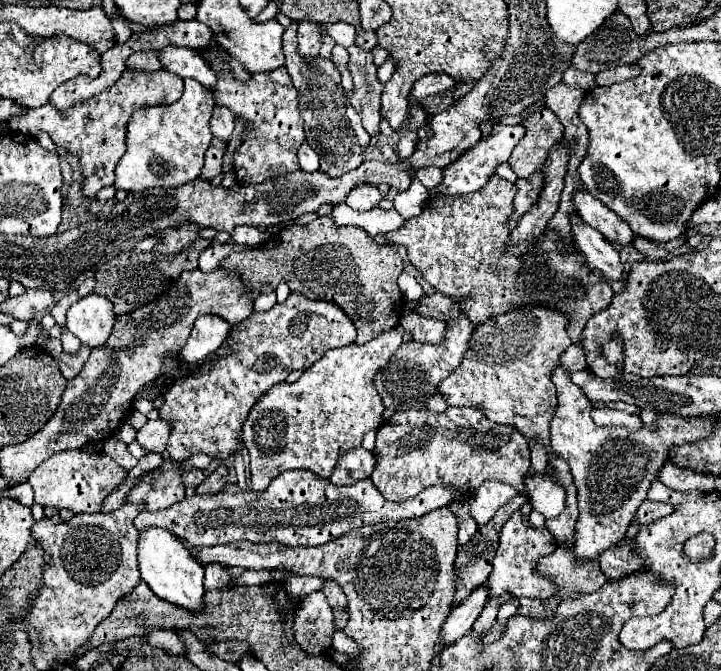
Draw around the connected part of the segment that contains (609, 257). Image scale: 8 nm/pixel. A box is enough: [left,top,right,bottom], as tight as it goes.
[569,216,623,280]

